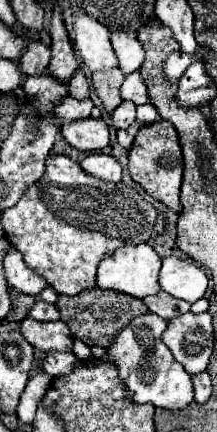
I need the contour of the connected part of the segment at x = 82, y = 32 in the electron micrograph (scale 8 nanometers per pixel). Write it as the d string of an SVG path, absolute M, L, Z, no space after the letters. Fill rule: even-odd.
M80 16L74 22L74 46L92 72L112 70L118 66L116 52L110 44L110 30L90 16Z

